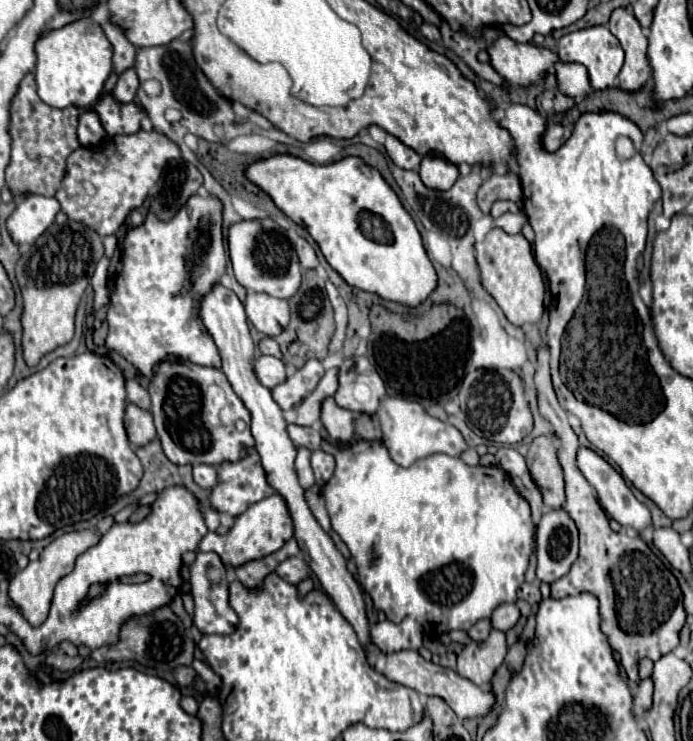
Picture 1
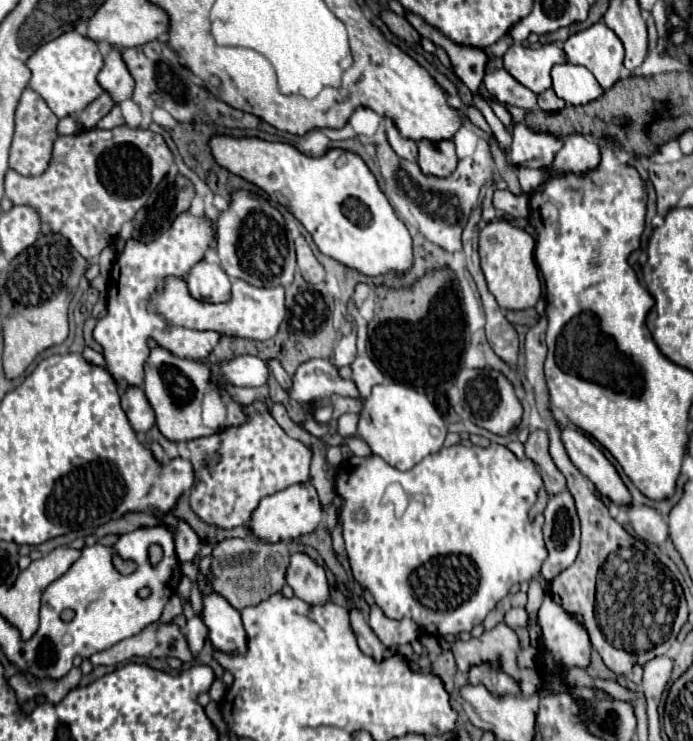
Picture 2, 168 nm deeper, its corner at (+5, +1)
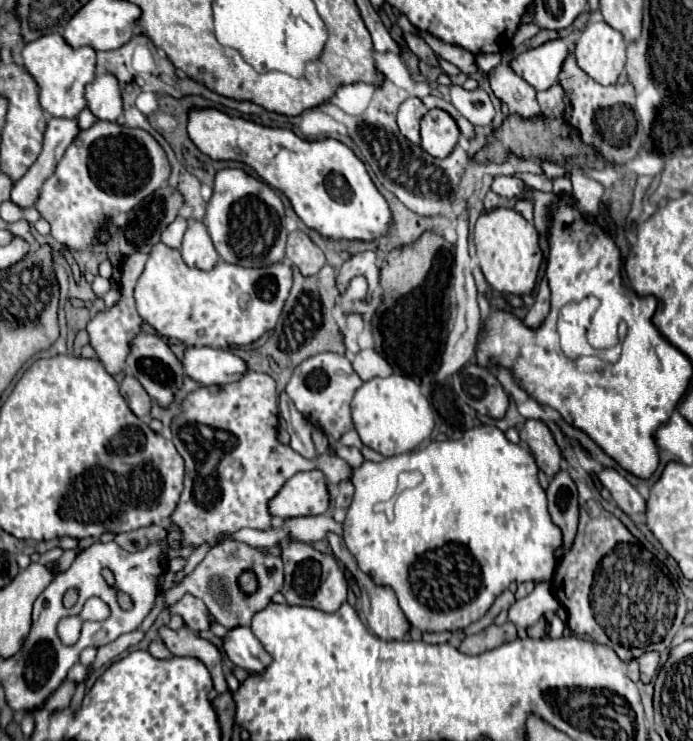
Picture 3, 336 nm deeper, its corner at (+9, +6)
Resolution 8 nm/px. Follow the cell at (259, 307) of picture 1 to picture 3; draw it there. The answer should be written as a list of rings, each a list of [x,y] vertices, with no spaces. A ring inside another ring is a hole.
[[[158,243],[152,247],[148,261],[144,265],[144,271],[136,281],[134,299],[136,299],[136,309],[140,317],[146,323],[150,323],[150,327],[154,327],[158,335],[178,339],[190,347],[208,345],[208,347],[226,349],[226,347],[252,345],[266,331],[274,329],[282,313],[284,301],[290,293],[290,287],[292,287],[292,265],[284,261],[268,265],[268,267],[252,267],[252,269],[218,261],[210,271],[202,271],[196,267],[188,267],[178,249]]]

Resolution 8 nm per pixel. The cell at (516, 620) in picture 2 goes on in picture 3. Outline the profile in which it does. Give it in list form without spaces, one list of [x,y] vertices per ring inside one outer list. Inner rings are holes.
[[[540,583],[540,585],[536,585],[536,589],[530,595],[526,595],[524,599],[518,599],[510,607],[508,617],[516,627],[526,629],[526,627],[538,623],[538,619],[544,613],[556,613],[558,607],[560,607],[560,603],[552,591],[552,585]]]

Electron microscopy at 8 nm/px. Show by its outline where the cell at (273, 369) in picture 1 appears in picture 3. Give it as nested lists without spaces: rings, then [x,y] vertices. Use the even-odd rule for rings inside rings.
[[[190,347],[180,361],[184,373],[202,385],[226,385],[238,381],[246,371],[238,355],[212,347]]]

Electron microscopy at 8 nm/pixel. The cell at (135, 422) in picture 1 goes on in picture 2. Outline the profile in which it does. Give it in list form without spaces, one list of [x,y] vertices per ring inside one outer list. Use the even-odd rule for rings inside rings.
[[[130,386],[124,396],[122,396],[122,410],[126,412],[130,426],[134,428],[136,434],[144,434],[154,426],[154,414],[152,406],[144,396],[142,388]]]

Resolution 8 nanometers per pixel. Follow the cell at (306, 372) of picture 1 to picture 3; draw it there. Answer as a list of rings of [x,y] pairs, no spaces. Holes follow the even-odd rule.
[[[318,353],[316,357],[302,361],[294,369],[290,383],[286,385],[286,393],[304,417],[312,417],[308,421],[314,427],[322,429],[332,439],[340,439],[346,431],[354,429],[354,423],[350,417],[350,401],[360,385],[362,385],[362,379],[358,377],[358,373],[352,369],[352,363],[344,355]]]

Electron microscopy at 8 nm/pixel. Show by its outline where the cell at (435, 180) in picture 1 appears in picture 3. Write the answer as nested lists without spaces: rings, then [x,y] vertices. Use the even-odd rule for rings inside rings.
[[[430,109],[422,117],[420,133],[422,133],[422,149],[432,157],[440,157],[440,159],[452,153],[460,137],[460,129],[456,121],[444,109]]]

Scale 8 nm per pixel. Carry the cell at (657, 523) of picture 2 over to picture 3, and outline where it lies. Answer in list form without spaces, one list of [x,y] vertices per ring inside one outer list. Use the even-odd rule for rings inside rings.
[[[602,467],[600,473],[598,473],[598,479],[612,493],[614,501],[618,503],[618,507],[624,513],[628,513],[628,515],[632,515],[632,513],[644,513],[644,505],[646,505],[644,497],[616,469]]]

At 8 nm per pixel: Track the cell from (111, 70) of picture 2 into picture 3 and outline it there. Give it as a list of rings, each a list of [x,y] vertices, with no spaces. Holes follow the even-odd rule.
[[[100,73],[90,85],[86,85],[84,93],[88,101],[88,109],[100,121],[114,123],[122,115],[122,97],[116,77],[110,73]]]

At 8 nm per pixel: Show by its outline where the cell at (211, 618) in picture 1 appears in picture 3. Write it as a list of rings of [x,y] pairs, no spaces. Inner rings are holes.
[[[230,629],[230,633],[222,641],[230,661],[236,667],[246,669],[248,673],[262,675],[272,663],[270,653],[262,647],[262,643],[250,629]]]

